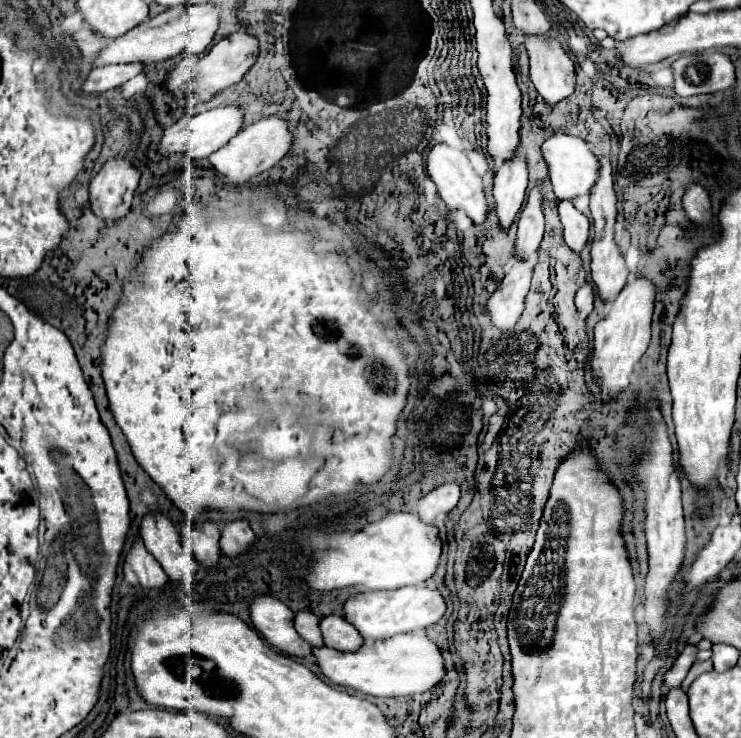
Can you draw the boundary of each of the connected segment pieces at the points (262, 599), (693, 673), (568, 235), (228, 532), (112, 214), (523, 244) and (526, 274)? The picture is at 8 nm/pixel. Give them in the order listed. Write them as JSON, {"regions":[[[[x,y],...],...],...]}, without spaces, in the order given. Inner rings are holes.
{"regions":[[[[256,594],[250,604],[250,618],[254,628],[276,650],[292,656],[310,656],[310,644],[306,644],[292,626],[294,612],[276,596]]],[[[706,660],[706,662],[694,662],[692,668],[688,670],[688,676],[686,676],[684,682],[682,682],[682,688],[688,690],[688,684],[690,684],[694,678],[698,678],[700,674],[708,672],[708,670],[712,670],[712,662],[710,662],[710,660]]],[[[560,200],[558,202],[558,214],[560,214],[562,226],[564,226],[566,244],[574,252],[580,252],[588,240],[588,230],[590,230],[588,218],[574,208],[572,200]]],[[[238,518],[224,526],[220,548],[226,556],[236,556],[242,550],[246,550],[252,542],[254,542],[254,532],[250,528],[250,522],[246,518]]],[[[114,158],[90,182],[90,208],[98,218],[122,218],[130,212],[134,202],[134,190],[138,186],[140,172],[128,162]]],[[[534,188],[518,218],[518,232],[516,232],[516,244],[514,244],[514,258],[518,260],[530,260],[534,252],[538,252],[538,246],[542,242],[544,214],[540,208],[540,202],[542,202],[540,190]]],[[[512,262],[506,266],[500,286],[492,292],[486,302],[486,310],[492,318],[494,328],[508,330],[512,328],[520,314],[524,312],[524,298],[530,288],[534,262]]]]}

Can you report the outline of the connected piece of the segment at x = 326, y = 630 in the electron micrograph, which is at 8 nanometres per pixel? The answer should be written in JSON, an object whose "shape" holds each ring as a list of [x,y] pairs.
{"shape":[[[326,616],[320,620],[320,630],[324,638],[324,646],[352,652],[362,646],[362,636],[356,632],[354,626],[350,626],[342,616]]]}

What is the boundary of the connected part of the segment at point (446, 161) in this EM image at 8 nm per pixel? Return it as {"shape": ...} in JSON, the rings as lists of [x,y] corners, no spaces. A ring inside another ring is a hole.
{"shape":[[[434,144],[428,150],[428,158],[426,158],[426,172],[432,178],[432,182],[438,188],[438,196],[446,202],[446,206],[450,210],[464,210],[476,224],[482,224],[486,218],[486,196],[484,196],[484,188],[482,188],[482,180],[480,176],[474,172],[470,160],[446,146],[446,144]]]}

